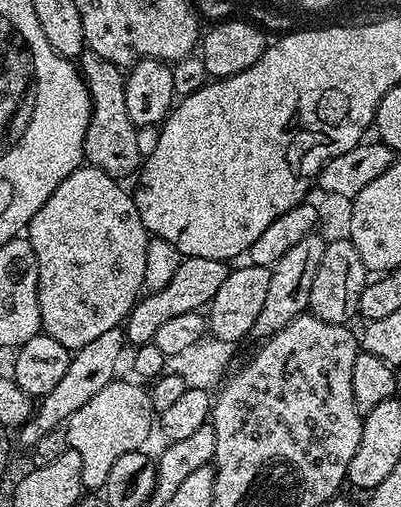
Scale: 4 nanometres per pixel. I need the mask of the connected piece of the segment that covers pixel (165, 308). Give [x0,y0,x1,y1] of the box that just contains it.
[126,256,228,348]

